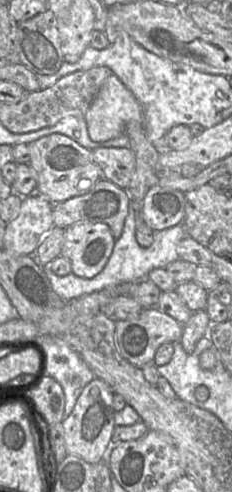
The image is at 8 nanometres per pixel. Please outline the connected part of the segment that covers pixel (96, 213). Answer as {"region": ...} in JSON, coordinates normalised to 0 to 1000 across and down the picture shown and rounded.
{"region":[[[435,362],[371,394],[228,415],[228,455],[237,461],[284,465],[341,451],[453,453],[470,459],[491,486],[504,488],[526,476],[560,417],[565,404],[543,386],[513,382],[453,362]]]}

